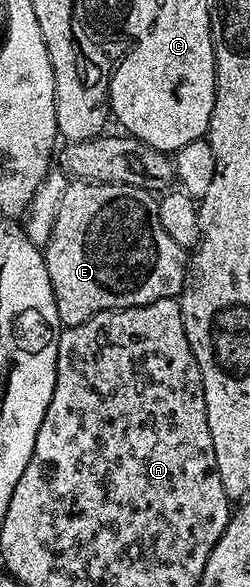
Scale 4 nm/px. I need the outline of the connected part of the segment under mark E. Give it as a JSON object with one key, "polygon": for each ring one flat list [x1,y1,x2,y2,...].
{"polygon":[[74,179,67,182,64,189,64,201,60,201,60,213,56,213,56,225,52,225,52,237,44,248,48,277,51,278,52,293,55,294,56,309,63,328,75,327,88,321,102,311,122,311,125,307,143,307,152,301,173,299,182,293,182,283,186,279,188,255,183,247,176,245,172,237,168,237,168,229,158,216,158,199,147,188,133,187,127,183,88,183,84,179]]}

